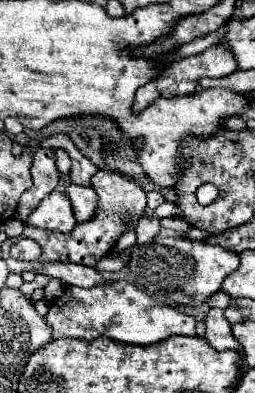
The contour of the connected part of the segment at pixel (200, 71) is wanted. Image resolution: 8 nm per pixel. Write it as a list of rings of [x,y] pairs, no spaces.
[[[213,45],[209,47],[207,51],[203,51],[201,55],[195,55],[195,57],[187,57],[187,59],[181,59],[181,61],[173,61],[169,63],[167,67],[163,67],[159,71],[159,75],[145,83],[143,87],[137,89],[137,95],[135,95],[135,103],[133,103],[133,113],[141,113],[143,109],[147,109],[155,99],[159,97],[183,97],[183,95],[193,95],[197,91],[197,81],[201,77],[227,77],[235,71],[235,59],[231,57],[231,53],[227,53],[227,49],[223,49],[223,45]]]

